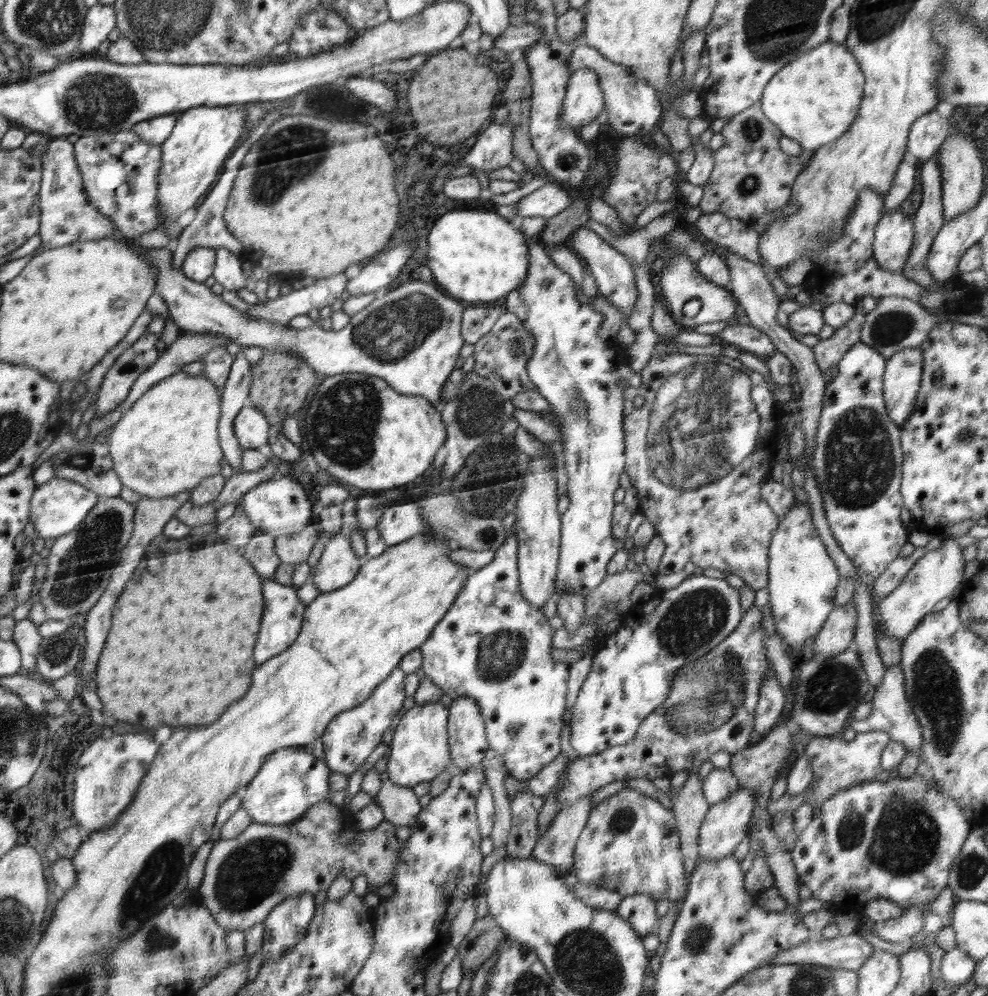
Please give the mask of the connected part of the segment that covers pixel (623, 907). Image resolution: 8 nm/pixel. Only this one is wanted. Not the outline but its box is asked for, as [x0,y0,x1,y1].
[614,895,659,937]

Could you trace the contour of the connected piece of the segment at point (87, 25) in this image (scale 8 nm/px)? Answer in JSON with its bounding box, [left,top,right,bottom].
[78,3,116,52]

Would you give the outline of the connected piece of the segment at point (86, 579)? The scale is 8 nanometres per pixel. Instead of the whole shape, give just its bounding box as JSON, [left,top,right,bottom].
[37,497,136,620]

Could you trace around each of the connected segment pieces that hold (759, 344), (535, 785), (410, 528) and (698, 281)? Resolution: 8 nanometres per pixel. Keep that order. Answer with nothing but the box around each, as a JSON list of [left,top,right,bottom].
[[714,325,776,357],[505,753,568,802],[376,500,435,547],[656,254,738,329]]

